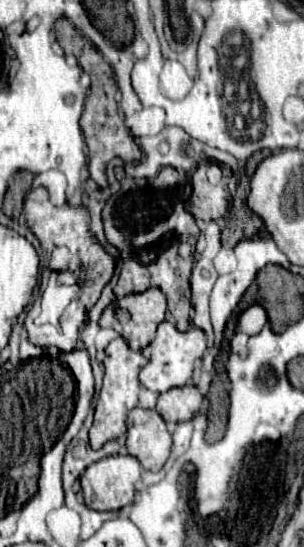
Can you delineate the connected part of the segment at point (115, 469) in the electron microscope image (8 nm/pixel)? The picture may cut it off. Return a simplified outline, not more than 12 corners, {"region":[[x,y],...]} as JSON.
{"region":[[131,455],[91,463],[81,475],[85,505],[119,511],[135,495],[141,463]]}

